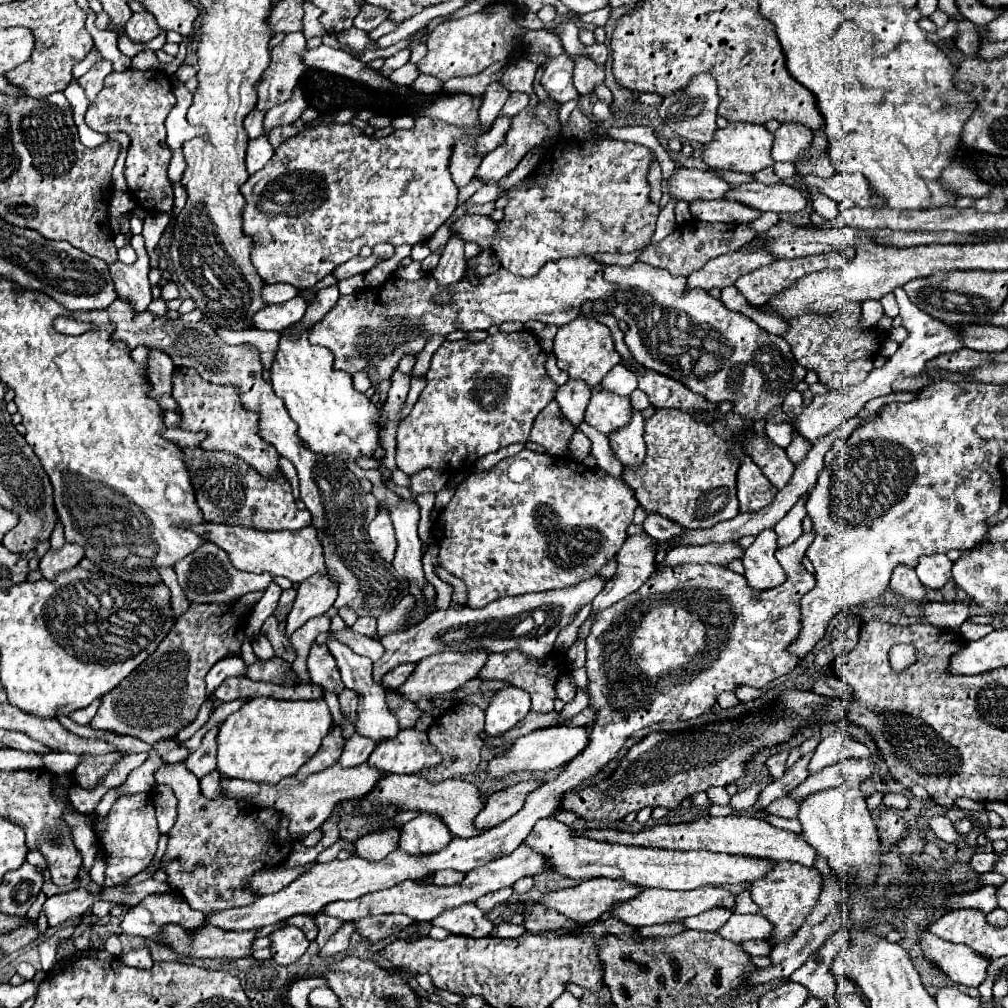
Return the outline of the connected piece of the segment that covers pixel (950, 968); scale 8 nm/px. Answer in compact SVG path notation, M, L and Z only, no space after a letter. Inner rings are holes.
M922 932L922 952L926 960L934 962L958 984L980 986L986 978L990 958L966 948L964 944L952 944L930 932Z

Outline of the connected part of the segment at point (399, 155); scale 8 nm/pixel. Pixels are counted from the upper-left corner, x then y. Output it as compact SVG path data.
M324 114L322 120L318 120L316 124L310 124L308 128L304 128L300 134L288 138L286 142L282 142L276 150L274 156L270 158L270 162L256 174L250 174L250 178L244 182L244 186L240 188L240 192L246 198L246 208L244 208L244 232L250 234L254 238L254 250L252 250L252 264L256 266L260 278L266 284L274 284L274 282L288 282L300 290L304 288L312 288L316 282L320 282L324 276L328 276L338 264L354 258L360 254L362 246L376 246L380 242L388 242L392 246L400 246L400 244L410 244L414 246L416 242L426 242L442 224L444 220L454 212L456 208L456 194L458 188L454 186L450 172L448 172L448 158L450 158L450 148L454 146L454 142L464 136L466 132L478 132L480 124L474 128L458 128L452 124L444 124L444 122L434 122L430 118L418 118L416 126L412 130L396 130L394 134L386 136L386 138L374 138L364 134L364 130L352 126L352 124L338 124L334 120L334 114Z

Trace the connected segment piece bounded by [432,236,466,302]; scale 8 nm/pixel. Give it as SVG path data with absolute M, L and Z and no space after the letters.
M450 236L448 244L446 244L446 250L444 254L440 256L440 264L432 270L434 272L434 278L438 280L440 284L440 294L438 294L438 302L446 302L448 300L448 290L446 286L448 284L454 284L458 282L466 272L466 258L464 258L464 240L458 240L458 236Z

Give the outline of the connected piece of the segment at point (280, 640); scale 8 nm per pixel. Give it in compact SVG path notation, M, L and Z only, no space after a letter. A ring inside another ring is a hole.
M272 614L270 618L266 618L264 626L262 626L262 634L270 640L270 644L274 646L274 652L284 658L284 660L290 660L294 662L296 658L296 652L292 650L290 642L288 642L288 636L286 636L286 622L284 620L278 620L276 614Z

